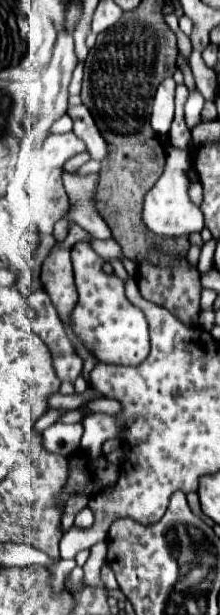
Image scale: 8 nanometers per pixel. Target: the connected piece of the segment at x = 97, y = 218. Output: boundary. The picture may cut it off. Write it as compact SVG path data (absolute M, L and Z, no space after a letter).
M63 171L62 178L71 209L54 225L53 235L56 241L61 242L67 236L69 221L87 229L95 239L109 239L109 227L105 227L105 221L101 219L101 215L97 215L97 209L93 207L93 191L97 191L97 173L77 177Z

